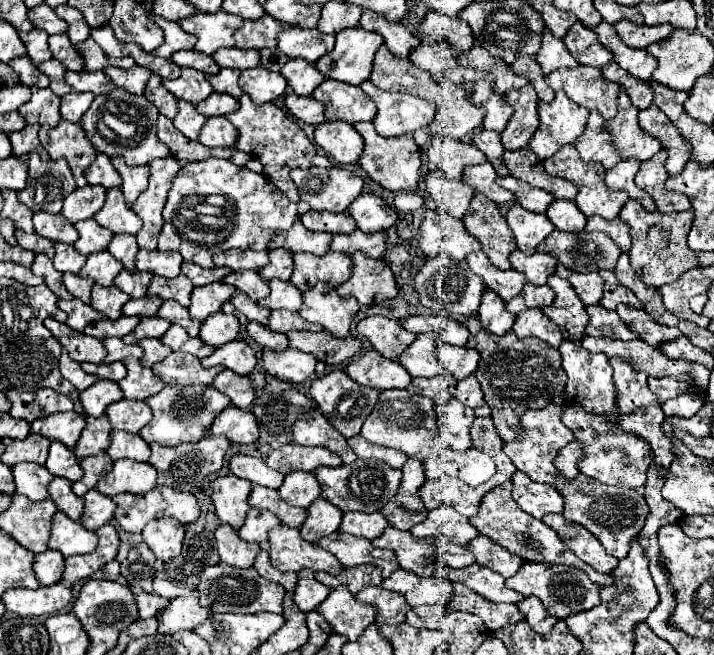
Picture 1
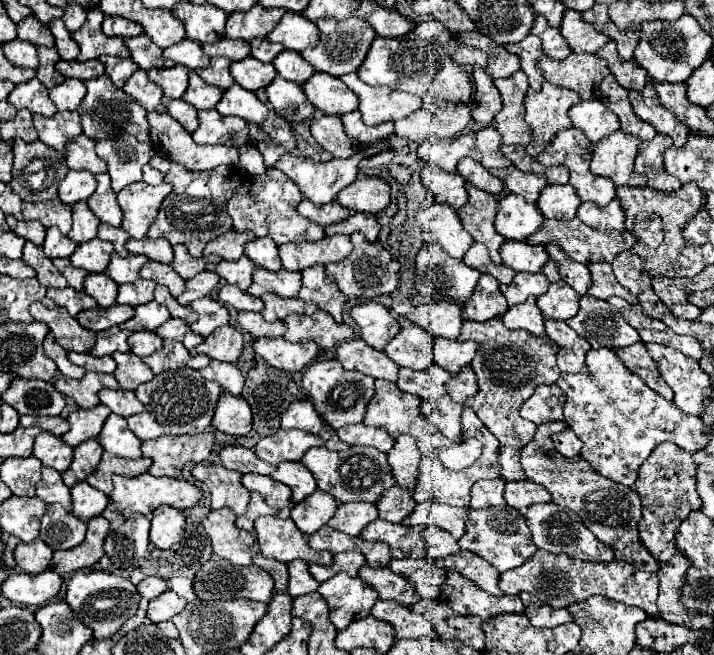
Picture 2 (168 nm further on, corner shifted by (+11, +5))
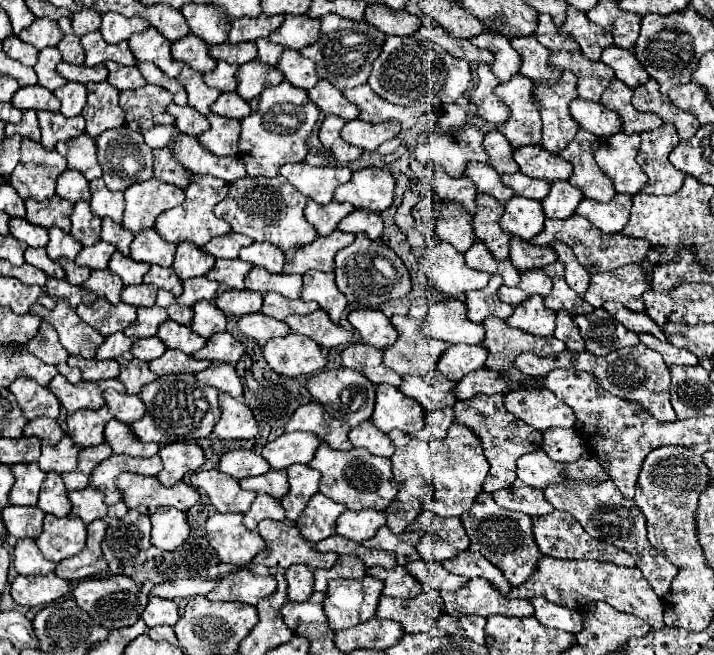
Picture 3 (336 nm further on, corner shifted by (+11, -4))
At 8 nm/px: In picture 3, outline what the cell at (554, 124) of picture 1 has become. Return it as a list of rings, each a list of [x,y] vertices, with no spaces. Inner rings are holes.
[[[563,72],[561,80],[557,84],[553,84],[553,86],[537,84],[535,86],[535,96],[541,102],[541,118],[543,118],[543,142],[541,142],[541,146],[545,150],[557,154],[573,140],[573,136],[579,130],[579,124],[569,114],[569,102],[577,96],[577,78],[573,76],[573,72]]]

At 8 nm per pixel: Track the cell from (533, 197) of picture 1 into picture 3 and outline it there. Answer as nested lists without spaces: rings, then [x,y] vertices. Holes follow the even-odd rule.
[[[523,172],[517,174],[503,174],[503,184],[513,188],[515,194],[525,196],[525,198],[533,198],[533,200],[543,200],[543,196],[549,192],[551,184],[547,180],[539,180],[539,178],[531,178],[525,176]]]

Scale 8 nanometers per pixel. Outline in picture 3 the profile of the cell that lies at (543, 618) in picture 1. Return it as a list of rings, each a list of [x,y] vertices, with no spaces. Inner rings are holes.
[[[531,598],[531,604],[535,606],[535,618],[549,628],[559,628],[571,634],[581,632],[583,616],[577,608],[565,608],[557,606],[545,598]]]

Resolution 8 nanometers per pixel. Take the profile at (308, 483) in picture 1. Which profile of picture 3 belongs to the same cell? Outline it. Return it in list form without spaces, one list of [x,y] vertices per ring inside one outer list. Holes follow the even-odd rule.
[[[295,464],[287,468],[289,476],[289,494],[281,498],[281,504],[287,512],[287,520],[295,522],[297,516],[305,510],[309,498],[319,490],[321,474],[309,466]]]

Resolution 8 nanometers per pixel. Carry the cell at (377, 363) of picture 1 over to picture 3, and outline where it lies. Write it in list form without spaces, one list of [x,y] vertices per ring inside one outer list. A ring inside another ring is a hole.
[[[353,344],[353,346],[347,346],[341,352],[343,366],[363,370],[363,374],[373,384],[391,384],[391,386],[399,388],[401,386],[401,376],[397,372],[389,370],[387,366],[383,366],[381,356],[383,356],[383,350],[367,346],[367,344]]]

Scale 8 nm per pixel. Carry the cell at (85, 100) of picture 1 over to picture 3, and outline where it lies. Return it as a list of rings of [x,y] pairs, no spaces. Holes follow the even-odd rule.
[[[67,82],[65,86],[53,92],[61,100],[61,114],[77,116],[81,114],[83,106],[87,104],[87,88],[79,82]]]

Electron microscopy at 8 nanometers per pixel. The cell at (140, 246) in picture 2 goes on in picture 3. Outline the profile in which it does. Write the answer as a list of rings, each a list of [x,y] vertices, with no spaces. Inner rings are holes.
[[[147,228],[145,232],[135,234],[131,242],[131,258],[137,262],[171,266],[173,256],[175,256],[175,244],[161,240],[155,228]]]

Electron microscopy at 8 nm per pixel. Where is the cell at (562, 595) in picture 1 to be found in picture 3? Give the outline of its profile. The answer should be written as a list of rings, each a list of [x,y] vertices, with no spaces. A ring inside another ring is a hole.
[[[543,556],[537,566],[537,572],[525,584],[511,588],[509,592],[509,598],[533,598],[533,596],[543,596],[549,602],[567,608],[581,608],[587,602],[605,600],[615,610],[639,616],[653,628],[661,628],[661,624],[665,624],[663,602],[655,596],[655,592],[651,590],[639,568],[623,568],[595,560],[559,560]]]

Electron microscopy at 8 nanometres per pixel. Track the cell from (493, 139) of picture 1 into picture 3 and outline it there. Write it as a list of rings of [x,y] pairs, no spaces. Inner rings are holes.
[[[499,130],[487,132],[485,140],[483,140],[483,146],[485,146],[487,154],[489,154],[489,162],[493,164],[493,168],[499,174],[505,174],[505,172],[515,174],[515,172],[519,172],[519,166],[513,160],[513,148],[511,148],[509,140],[505,140],[505,136]]]

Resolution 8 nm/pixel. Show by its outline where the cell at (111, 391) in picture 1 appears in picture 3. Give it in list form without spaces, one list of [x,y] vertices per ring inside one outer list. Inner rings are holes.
[[[57,374],[49,382],[49,388],[59,398],[61,406],[69,414],[77,412],[81,408],[101,408],[105,404],[103,392],[107,388],[115,388],[117,392],[125,392],[125,386],[117,378],[113,378],[113,380],[99,380],[99,382],[85,382],[85,380],[81,380],[77,384],[69,384],[69,380],[65,380],[65,376],[61,376],[61,374]]]

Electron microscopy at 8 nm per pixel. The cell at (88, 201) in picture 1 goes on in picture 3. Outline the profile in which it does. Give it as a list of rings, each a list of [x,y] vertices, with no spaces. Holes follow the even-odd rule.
[[[65,170],[57,178],[57,196],[65,198],[69,202],[89,200],[89,196],[91,196],[89,182],[85,180],[85,176],[81,176],[81,172],[77,172],[77,170]]]

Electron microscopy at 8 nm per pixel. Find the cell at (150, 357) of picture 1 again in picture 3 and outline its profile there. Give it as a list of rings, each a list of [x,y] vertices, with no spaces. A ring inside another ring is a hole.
[[[141,338],[137,340],[133,346],[131,346],[131,354],[139,360],[145,360],[145,362],[151,362],[153,358],[159,358],[163,352],[167,350],[167,346],[157,338]]]

